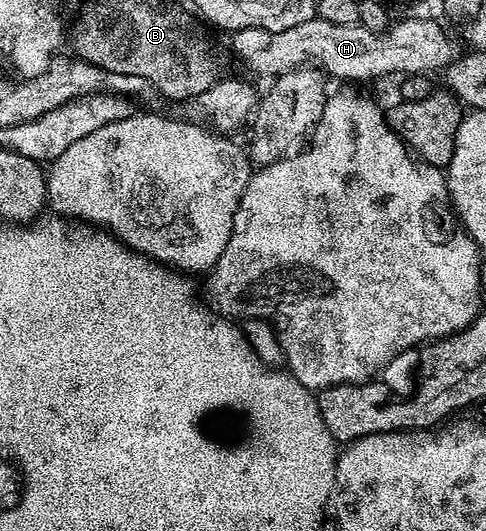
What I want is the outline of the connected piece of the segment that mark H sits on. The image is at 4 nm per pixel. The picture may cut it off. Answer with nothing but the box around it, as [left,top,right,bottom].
[231,16,458,80]

